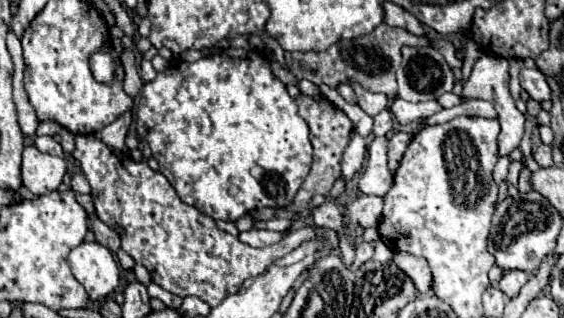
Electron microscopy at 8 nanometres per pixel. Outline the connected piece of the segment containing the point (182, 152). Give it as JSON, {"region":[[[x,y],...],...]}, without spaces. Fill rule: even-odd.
{"region":[[[229,47],[227,51],[203,57],[195,63],[187,63],[187,61],[175,61],[173,65],[169,65],[165,71],[157,73],[157,77],[149,83],[143,85],[141,91],[141,99],[137,105],[137,133],[143,141],[149,143],[153,157],[157,159],[161,173],[169,179],[169,183],[175,187],[179,199],[187,205],[197,207],[201,213],[213,217],[213,219],[223,219],[223,221],[237,221],[241,215],[245,215],[247,211],[259,209],[259,207],[287,207],[291,203],[291,197],[295,195],[295,191],[299,189],[299,185],[303,183],[303,177],[307,177],[309,167],[311,167],[311,143],[309,143],[309,127],[305,123],[305,119],[299,117],[297,113],[297,103],[295,99],[287,93],[285,85],[273,75],[269,61],[263,57],[261,51],[245,51],[245,49],[235,49]],[[227,185],[237,185],[239,193],[235,197],[231,197],[227,193]]]}

